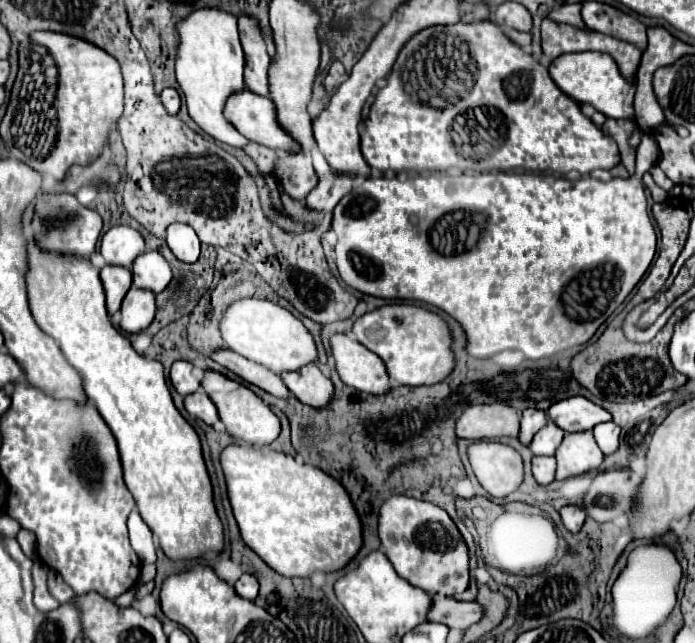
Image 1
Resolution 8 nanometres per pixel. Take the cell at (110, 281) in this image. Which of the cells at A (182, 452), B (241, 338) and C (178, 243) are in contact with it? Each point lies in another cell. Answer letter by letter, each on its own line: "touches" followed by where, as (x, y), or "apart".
A: touches (104, 292)
B: apart
C: apart

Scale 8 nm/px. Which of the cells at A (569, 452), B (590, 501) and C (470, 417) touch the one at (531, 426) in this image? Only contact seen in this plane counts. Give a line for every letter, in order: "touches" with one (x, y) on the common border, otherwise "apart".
A: apart
B: apart
C: touches (518, 425)

